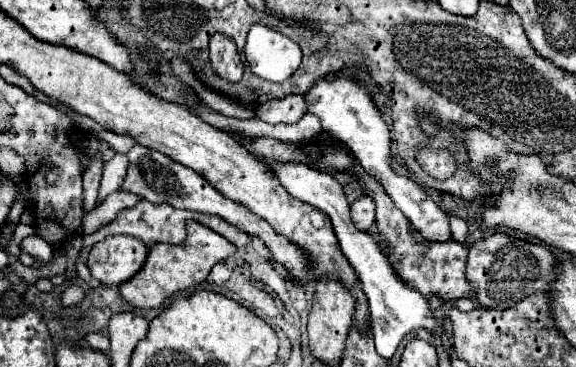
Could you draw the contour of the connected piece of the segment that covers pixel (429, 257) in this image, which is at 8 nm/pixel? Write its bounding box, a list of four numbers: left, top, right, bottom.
[349,165,473,301]

